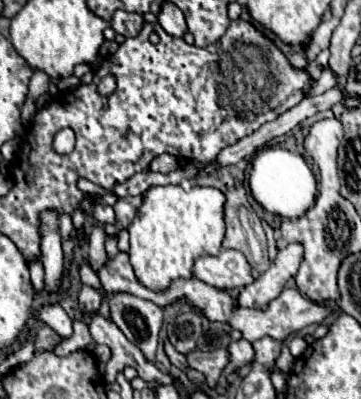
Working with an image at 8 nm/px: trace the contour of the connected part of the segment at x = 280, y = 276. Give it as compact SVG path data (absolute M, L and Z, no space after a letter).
M292 242L284 250L278 250L278 256L272 266L252 284L242 288L236 298L238 306L260 308L278 298L286 282L296 276L296 270L300 268L300 258L304 258L304 248L300 246L300 242Z

